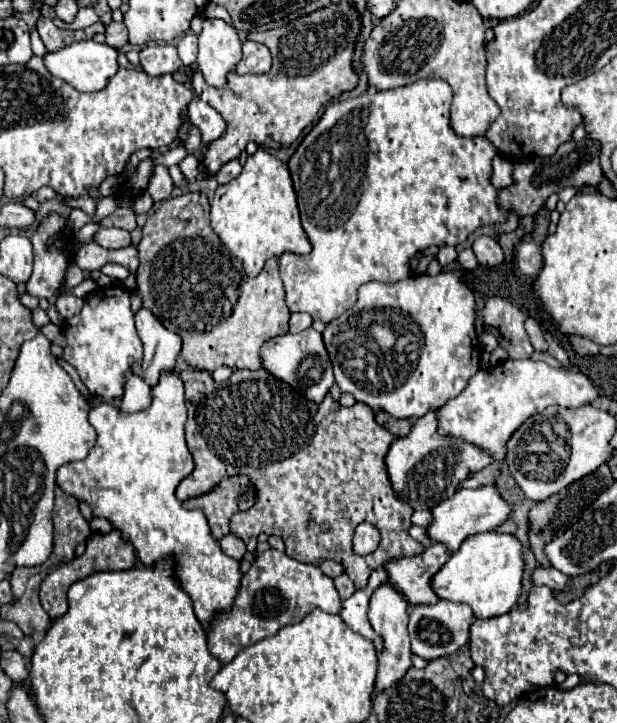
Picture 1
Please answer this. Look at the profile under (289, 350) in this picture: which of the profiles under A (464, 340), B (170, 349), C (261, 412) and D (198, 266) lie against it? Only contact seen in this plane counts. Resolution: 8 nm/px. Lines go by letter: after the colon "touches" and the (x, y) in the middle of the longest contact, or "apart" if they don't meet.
A: touches (328, 357)
B: apart
C: touches (293, 387)
D: touches (264, 343)

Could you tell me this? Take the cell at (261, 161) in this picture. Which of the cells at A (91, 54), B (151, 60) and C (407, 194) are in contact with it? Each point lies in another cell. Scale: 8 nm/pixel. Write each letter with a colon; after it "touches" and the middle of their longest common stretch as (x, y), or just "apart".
A: apart
B: apart
C: touches (300, 218)

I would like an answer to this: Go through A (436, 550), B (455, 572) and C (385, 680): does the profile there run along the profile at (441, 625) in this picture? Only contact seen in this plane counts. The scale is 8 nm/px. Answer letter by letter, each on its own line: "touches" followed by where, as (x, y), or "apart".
A: touches (426, 603)
B: touches (462, 603)
C: touches (408, 630)

